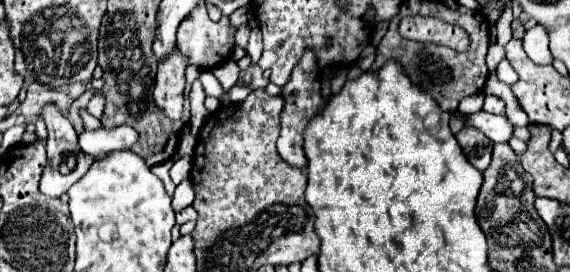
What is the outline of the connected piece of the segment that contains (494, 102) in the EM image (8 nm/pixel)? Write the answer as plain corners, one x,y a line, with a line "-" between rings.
485,95
483,111
495,113
495,115
503,115
503,113
505,113
505,101
499,99
499,97
495,97
495,95

